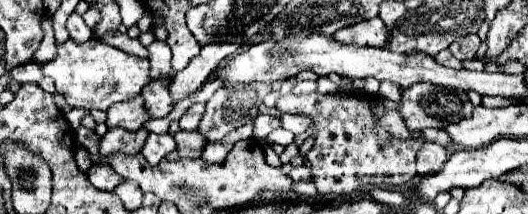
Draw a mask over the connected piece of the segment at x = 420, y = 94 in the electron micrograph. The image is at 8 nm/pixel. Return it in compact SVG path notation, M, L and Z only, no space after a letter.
M420 82L416 86L402 90L402 98L398 106L400 106L398 112L404 118L404 124L410 132L422 128L440 128L448 122L458 122L462 116L468 116L472 112L472 104L464 92L448 92L442 86L434 86L430 82Z

